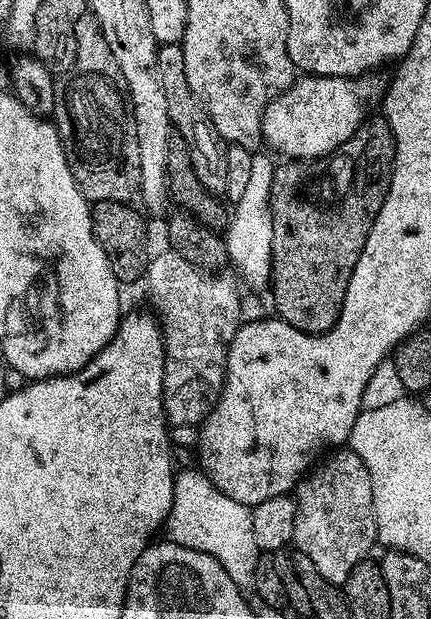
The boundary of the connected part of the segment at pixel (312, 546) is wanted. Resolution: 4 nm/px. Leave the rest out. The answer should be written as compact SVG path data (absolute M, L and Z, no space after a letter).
M331 450L299 482L296 502L298 512L293 546L312 557L312 565L316 565L324 581L335 585L345 584L348 573L352 573L352 569L356 569L356 565L363 562L369 556L366 554L378 543L372 481L364 461L360 461L360 457L352 450Z

